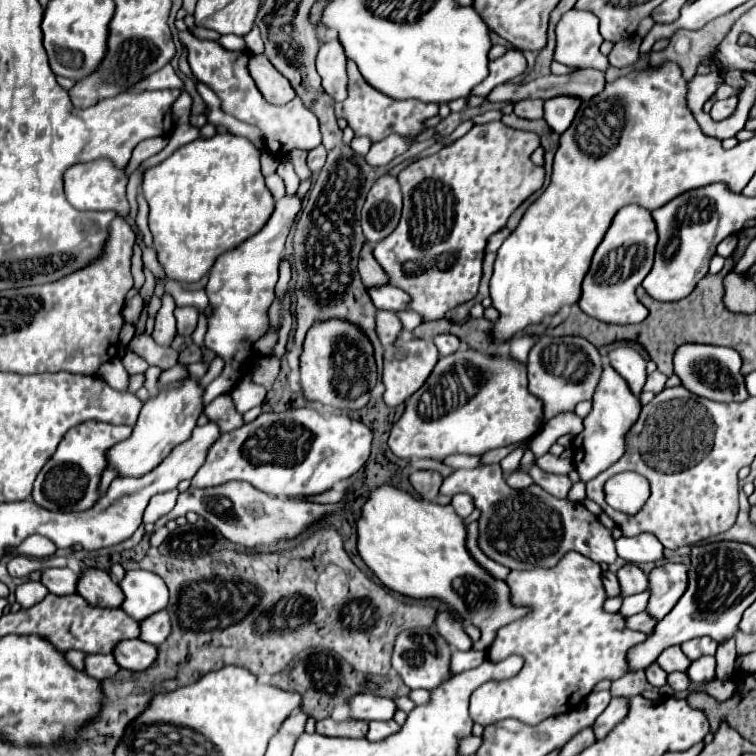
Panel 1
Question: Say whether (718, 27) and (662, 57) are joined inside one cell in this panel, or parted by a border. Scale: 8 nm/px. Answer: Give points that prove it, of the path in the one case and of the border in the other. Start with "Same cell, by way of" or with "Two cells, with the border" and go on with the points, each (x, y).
Same cell, by way of (685, 57)

